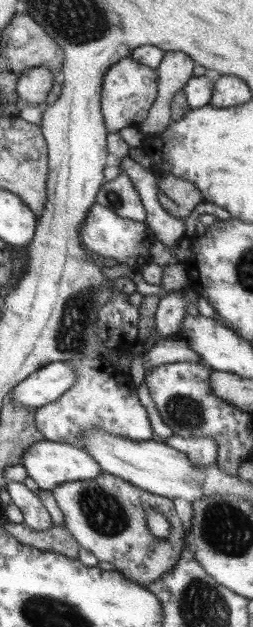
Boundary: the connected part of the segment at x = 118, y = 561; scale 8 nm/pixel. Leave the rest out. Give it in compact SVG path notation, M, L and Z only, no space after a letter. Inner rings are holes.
M105 471L89 480L55 486L51 494L63 512L67 530L75 537L80 548L92 552L101 562L111 562L126 579L149 586L149 582L159 580L179 562L185 548L183 538L186 538L188 530L174 509L173 499L147 492ZM150 508L162 512L171 524L171 533L165 539L157 539L147 525L145 512Z

